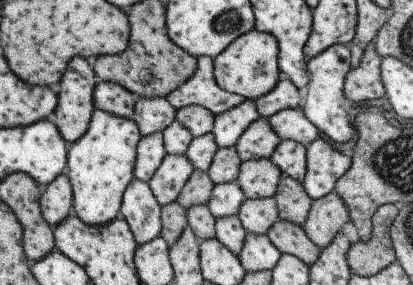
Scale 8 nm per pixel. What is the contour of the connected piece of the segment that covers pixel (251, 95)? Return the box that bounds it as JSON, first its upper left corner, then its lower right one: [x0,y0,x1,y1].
[213,29,281,101]

